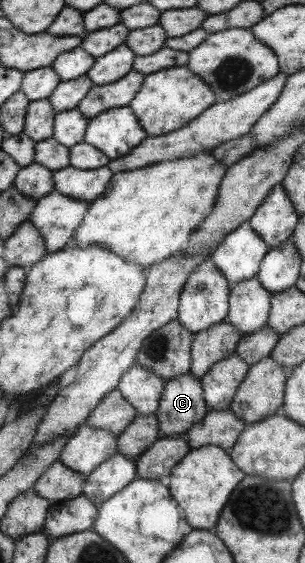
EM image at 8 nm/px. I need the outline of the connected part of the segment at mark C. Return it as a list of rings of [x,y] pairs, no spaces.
[[[191,373],[167,380],[155,410],[158,437],[184,435],[193,425],[200,423],[208,412],[203,399],[201,380]]]

